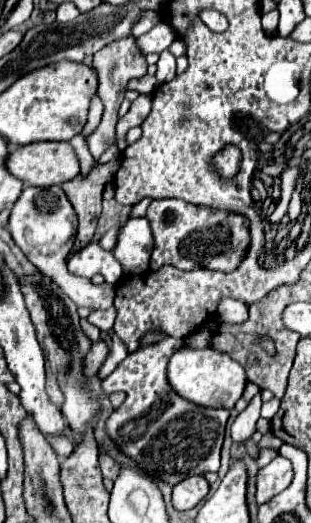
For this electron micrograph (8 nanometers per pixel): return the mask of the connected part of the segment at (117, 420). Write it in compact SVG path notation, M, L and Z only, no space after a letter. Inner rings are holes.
M168 337L158 344L140 348L128 354L118 368L102 380L102 392L112 394L118 390L126 392L126 400L116 408L106 420L106 436L118 446L118 450L130 460L144 466L144 456L150 450L150 476L164 480L170 486L206 472L218 472L220 468L220 448L224 440L224 426L230 416L228 410L220 408L202 408L192 402L184 402L170 390L166 382L166 364L170 354L181 348L187 338ZM152 358L152 364L126 364L126 360L144 360Z

